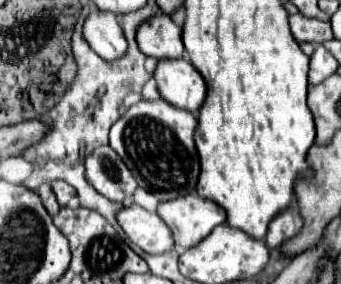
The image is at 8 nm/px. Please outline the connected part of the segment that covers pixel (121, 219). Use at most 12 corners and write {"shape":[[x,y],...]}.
{"shape":[[139,205],[123,207],[117,223],[145,253],[175,247],[171,231]]}

